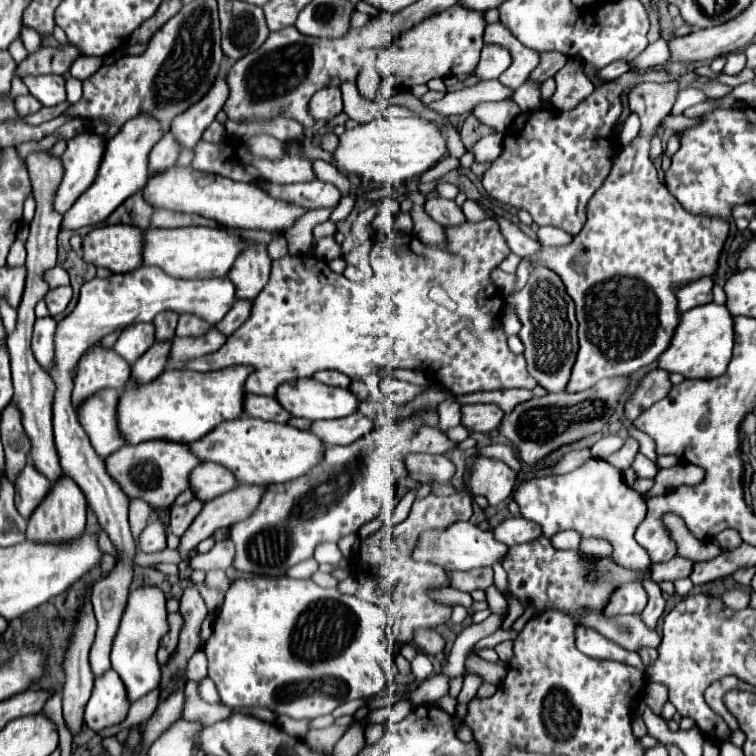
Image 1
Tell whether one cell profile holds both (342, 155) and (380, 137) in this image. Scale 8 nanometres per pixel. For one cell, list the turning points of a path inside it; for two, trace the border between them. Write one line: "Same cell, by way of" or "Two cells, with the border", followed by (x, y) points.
Same cell, by way of (355, 151), (365, 137)

